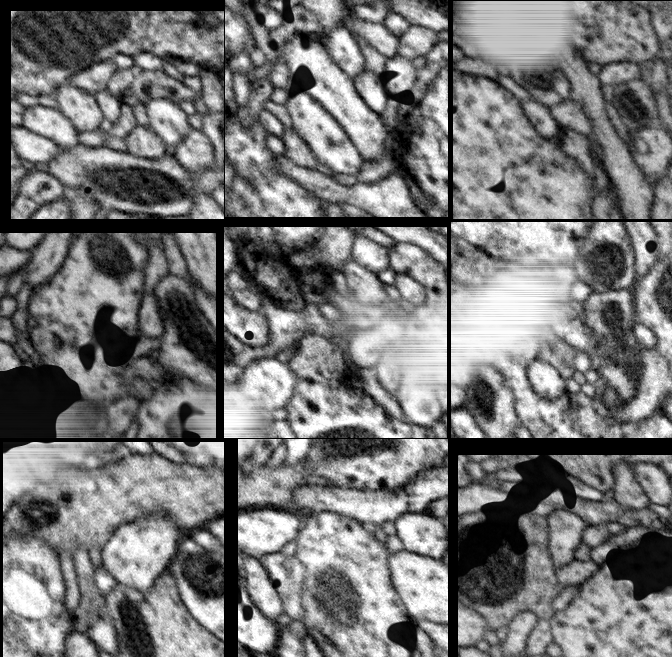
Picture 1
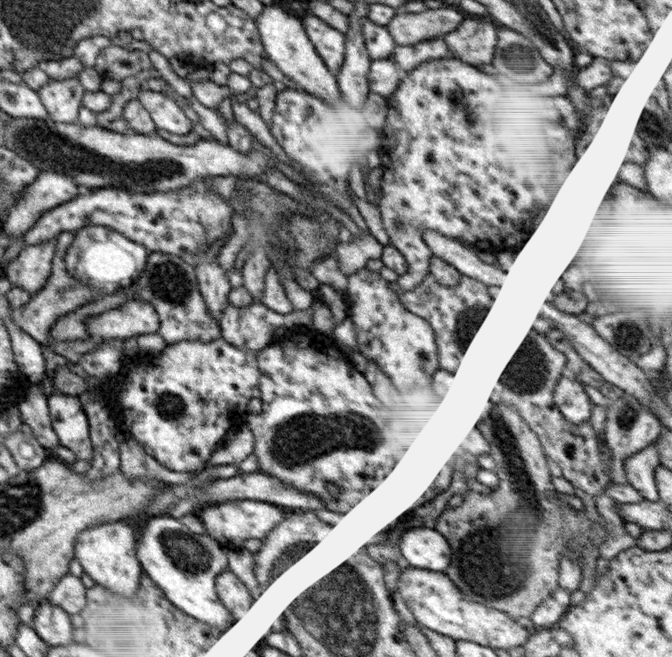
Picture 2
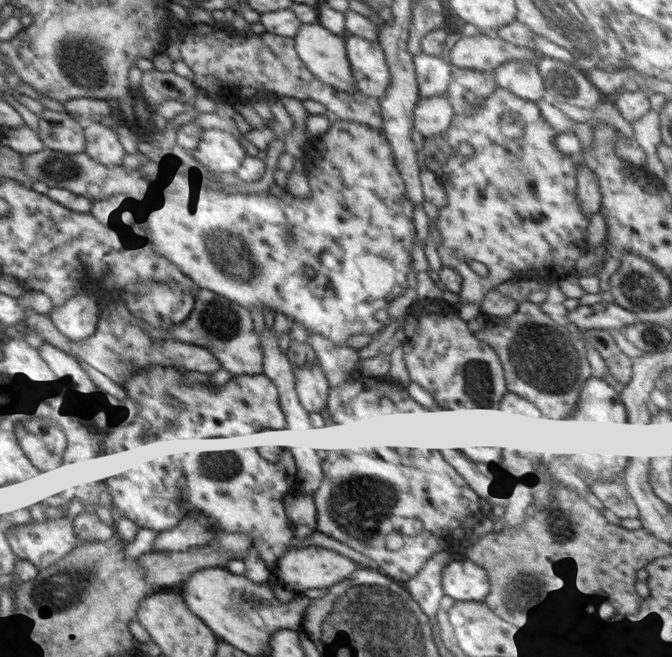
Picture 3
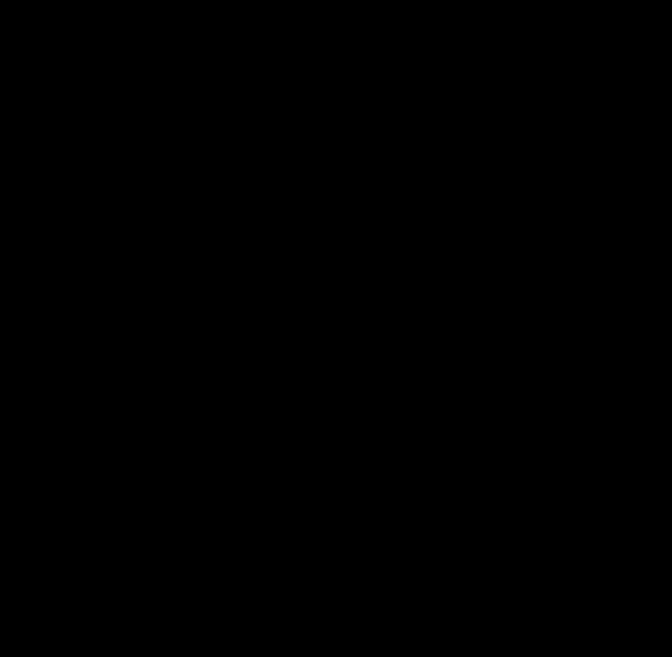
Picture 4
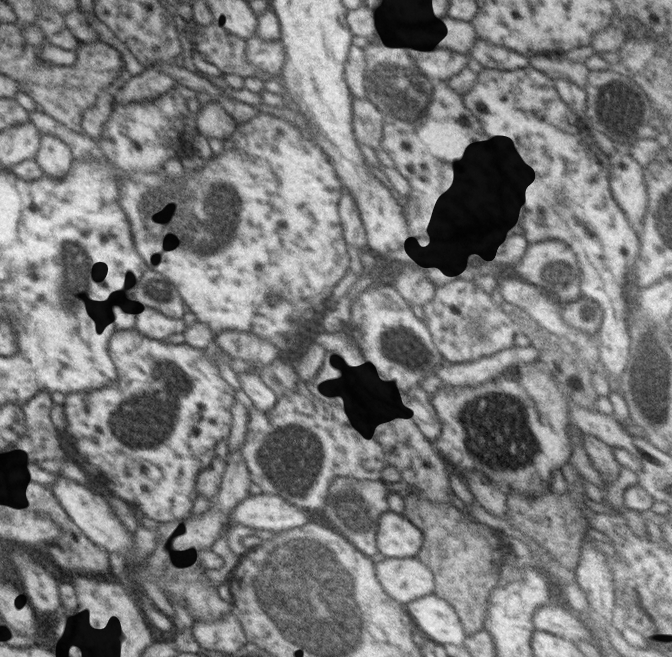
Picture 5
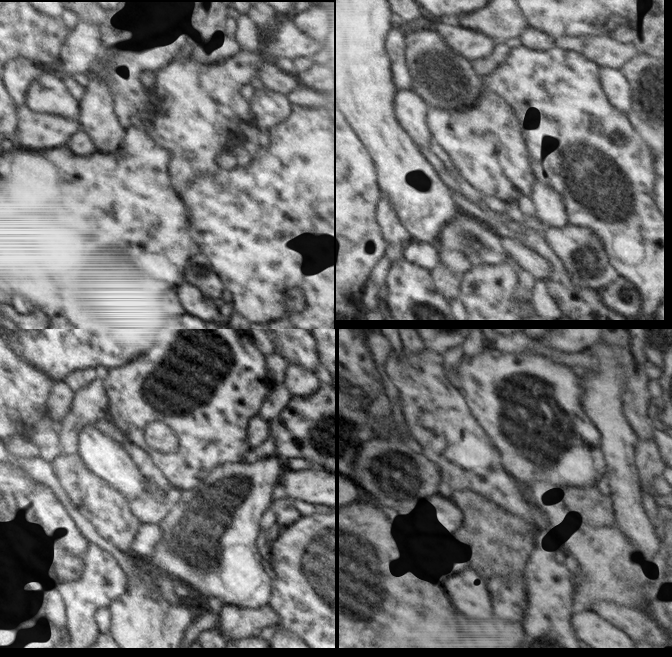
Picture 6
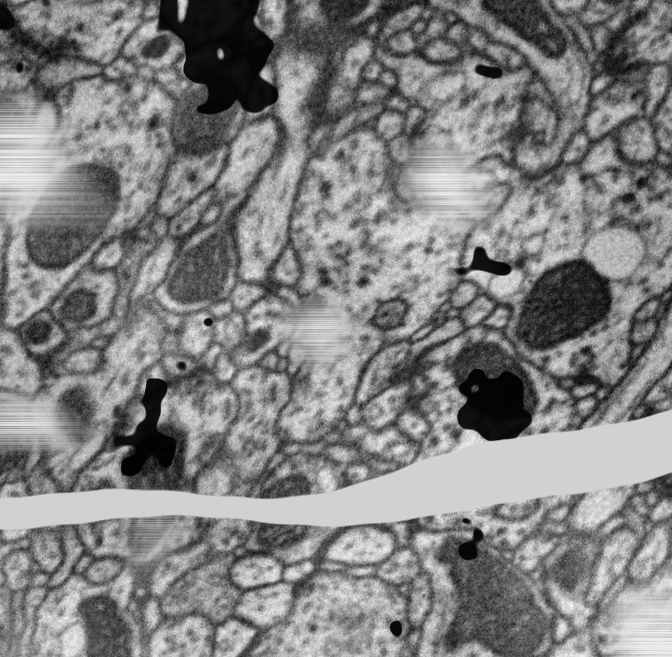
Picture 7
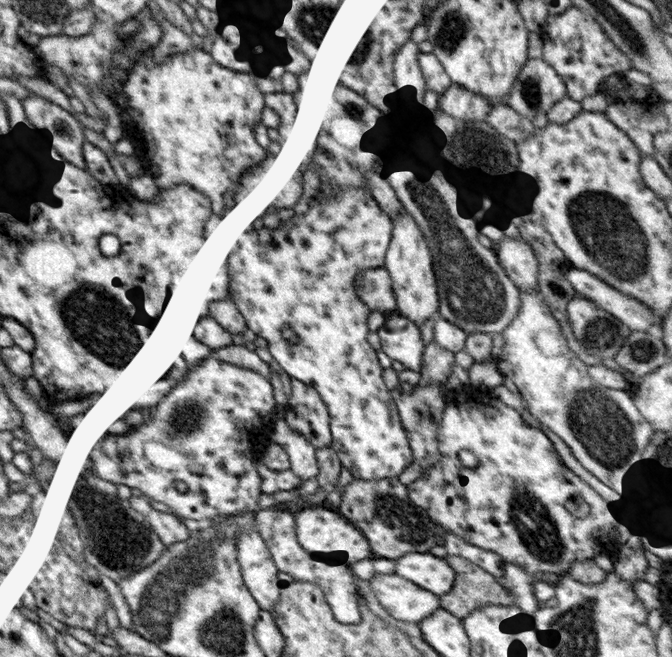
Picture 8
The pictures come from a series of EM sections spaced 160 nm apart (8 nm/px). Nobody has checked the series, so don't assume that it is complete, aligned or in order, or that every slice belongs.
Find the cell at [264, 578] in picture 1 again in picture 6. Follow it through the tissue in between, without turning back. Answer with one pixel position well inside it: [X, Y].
[236, 623]

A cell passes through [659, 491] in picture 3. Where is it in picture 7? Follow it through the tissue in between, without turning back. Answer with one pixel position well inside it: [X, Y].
[45, 547]

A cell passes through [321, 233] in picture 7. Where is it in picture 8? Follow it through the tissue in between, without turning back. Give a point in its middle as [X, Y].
[297, 288]

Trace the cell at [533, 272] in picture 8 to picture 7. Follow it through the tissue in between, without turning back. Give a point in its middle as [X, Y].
[151, 271]

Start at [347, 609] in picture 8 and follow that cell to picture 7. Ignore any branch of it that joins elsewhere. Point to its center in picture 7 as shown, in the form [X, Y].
[404, 565]

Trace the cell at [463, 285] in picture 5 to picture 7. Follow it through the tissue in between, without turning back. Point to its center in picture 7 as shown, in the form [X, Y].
[195, 335]

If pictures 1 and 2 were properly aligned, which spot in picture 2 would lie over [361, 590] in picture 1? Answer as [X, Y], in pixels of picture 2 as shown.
[357, 598]

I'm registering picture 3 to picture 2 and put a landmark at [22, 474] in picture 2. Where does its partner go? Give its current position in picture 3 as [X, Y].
[85, 534]

